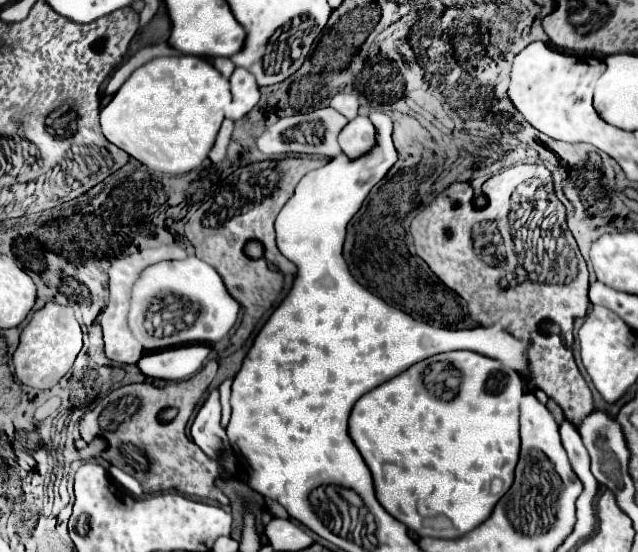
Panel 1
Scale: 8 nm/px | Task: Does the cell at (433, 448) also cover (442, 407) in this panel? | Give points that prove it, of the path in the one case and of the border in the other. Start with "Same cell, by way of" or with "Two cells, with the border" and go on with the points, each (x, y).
Same cell, by way of (442, 432)

